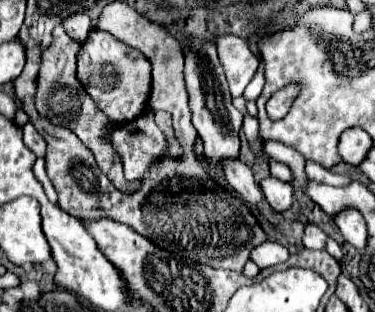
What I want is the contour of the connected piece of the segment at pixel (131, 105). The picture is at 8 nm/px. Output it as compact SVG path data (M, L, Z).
M94 30L86 38L86 44L82 44L78 52L76 76L86 94L98 104L98 108L110 120L120 124L136 120L150 96L150 62L146 60L146 56L142 56L142 52L136 52L136 48L122 44L120 40L110 36L110 32Z

